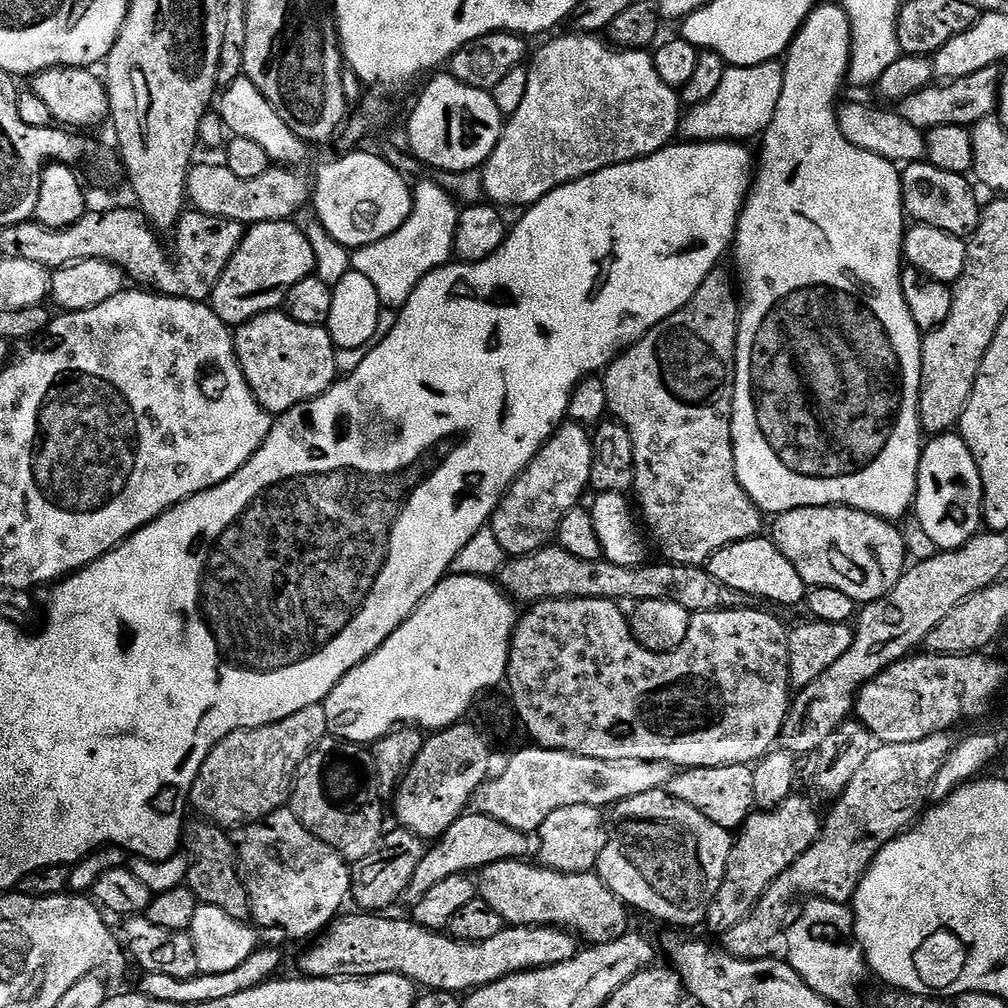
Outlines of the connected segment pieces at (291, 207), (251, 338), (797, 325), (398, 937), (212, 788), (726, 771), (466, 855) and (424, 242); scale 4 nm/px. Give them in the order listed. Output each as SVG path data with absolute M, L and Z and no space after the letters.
M223 162L216 164L193 163L188 170L186 200L195 211L230 218L245 226L292 220L295 212L310 200L310 180L299 176L299 171L288 166L270 166L258 178L237 178Z
M287 311L263 312L235 329L236 357L240 363L242 374L259 402L260 407L273 417L279 418L284 412L289 412L294 406L307 404L315 396L321 396L328 391L338 379L335 364L337 346L324 326L306 326L302 322L294 322Z
M821 2L811 12L792 39L786 60L782 98L778 98L778 110L774 110L770 126L762 133L764 145L760 148L760 156L758 152L758 167L754 172L748 199L744 201L744 208L740 212L740 220L736 224L734 272L738 277L738 292L742 297L740 329L736 339L736 381L732 387L732 445L736 477L742 490L746 490L756 507L765 514L779 514L795 508L843 506L896 522L899 521L899 516L904 516L907 512L909 515L916 499L916 479L922 451L918 410L922 382L922 333L914 318L910 318L910 306L906 306L900 281L906 231L901 169L878 154L870 154L870 150L862 150L846 142L840 129L836 117L836 95L840 92L840 80L836 77L836 68L832 64L846 66L851 62L852 31L850 18L846 18L846 10L842 10L839 3Z
M355 914L341 915L332 921L323 933L309 943L300 956L299 971L314 978L355 978L357 976L377 976L378 974L402 974L410 978L412 983L424 990L437 992L455 992L467 994L474 988L481 988L513 976L515 972L527 972L533 968L554 966L558 962L566 962L574 958L578 951L578 940L573 933L560 926L505 926L494 938L486 938L486 942L466 942L454 940L444 932L432 932L423 928L411 918L395 920L392 914Z
M323 704L306 706L306 710L298 710L298 714L290 714L290 718L282 718L273 724L261 728L247 728L241 732L231 732L202 762L198 770L198 778L192 787L191 807L197 808L203 819L220 825L225 830L239 829L241 826L256 824L265 820L271 812L279 812L289 803L292 785L296 778L298 766L316 749L317 744L329 735L326 722L326 710Z
M746 764L681 768L673 771L666 790L678 798L678 802L686 802L686 806L694 806L694 810L706 814L710 822L729 830L739 830L756 808L752 771Z
M463 814L425 851L422 862L418 862L418 870L414 870L414 878L410 878L410 886L404 891L403 899L418 901L426 890L438 886L438 882L446 878L472 874L494 862L532 858L539 850L539 835L514 830L514 826L506 826L506 822L498 822L489 816Z
M435 179L424 180L420 185L417 183L412 197L410 218L406 218L404 225L398 230L394 230L394 234L390 234L370 246L355 249L351 253L351 271L363 274L373 284L374 290L378 290L378 298L383 307L395 310L403 308L410 298L410 294L414 294L418 282L422 282L422 278L426 278L426 274L444 267L453 259L456 246L456 227L458 226L460 214L461 209L458 207L452 193L446 191Z

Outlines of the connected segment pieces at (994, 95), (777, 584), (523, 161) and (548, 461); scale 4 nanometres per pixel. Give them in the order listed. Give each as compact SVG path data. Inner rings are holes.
M991 64L982 70L974 70L974 74L966 74L966 78L933 82L927 88L910 94L910 98L899 101L898 111L902 118L906 118L906 122L910 122L910 126L921 130L938 126L968 128L997 111L1001 75L1001 69L997 65Z
M752 536L748 540L739 540L722 550L715 552L706 565L708 572L722 582L722 586L730 586L730 590L742 590L742 594L750 594L757 601L769 600L772 604L796 604L805 599L806 585L802 574L794 570L790 558L778 550L778 546L770 538Z
M596 34L571 35L542 45L536 57L535 52L531 57L532 64L530 60L527 65L528 81L522 106L507 117L498 146L482 165L482 192L493 205L523 209L537 204L546 194L578 178L615 164L641 160L677 139L682 119L677 89L666 86L658 78L658 70L654 70L647 51L617 48Z
M565 422L556 429L556 433L541 446L538 454L524 467L522 474L515 480L501 498L500 504L492 514L490 526L494 530L494 538L498 538L502 550L509 556L525 556L539 548L549 547L556 539L556 531L562 518L572 508L581 503L580 500L590 488L590 466L592 465L592 437L589 429L583 424Z

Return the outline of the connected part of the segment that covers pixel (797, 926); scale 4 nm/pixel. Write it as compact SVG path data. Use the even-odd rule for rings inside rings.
M819 898L805 899L803 904L800 917L787 925L782 936L782 941L788 947L788 964L833 1006L854 1003L860 996L864 975L869 975L870 969L860 949L860 941L855 937L856 918L852 915L851 907Z

